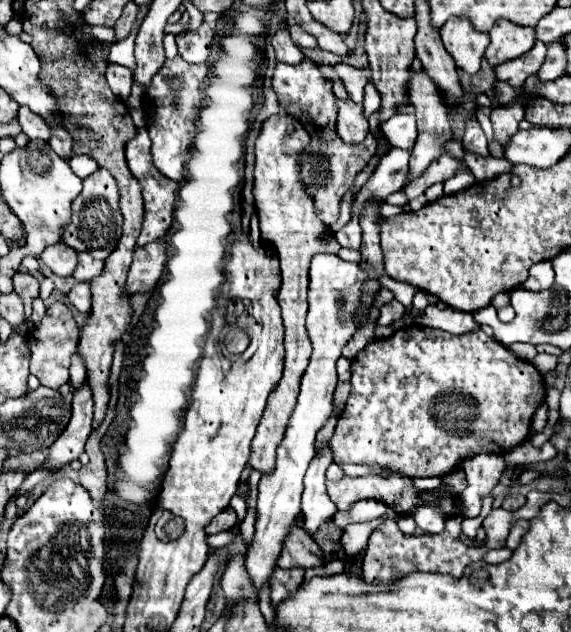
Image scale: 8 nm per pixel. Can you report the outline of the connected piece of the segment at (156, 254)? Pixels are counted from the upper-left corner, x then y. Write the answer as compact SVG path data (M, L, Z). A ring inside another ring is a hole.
M158 240L144 248L136 246L126 282L126 292L130 292L130 296L136 292L148 292L158 284L166 264L164 250L166 250L166 240Z

